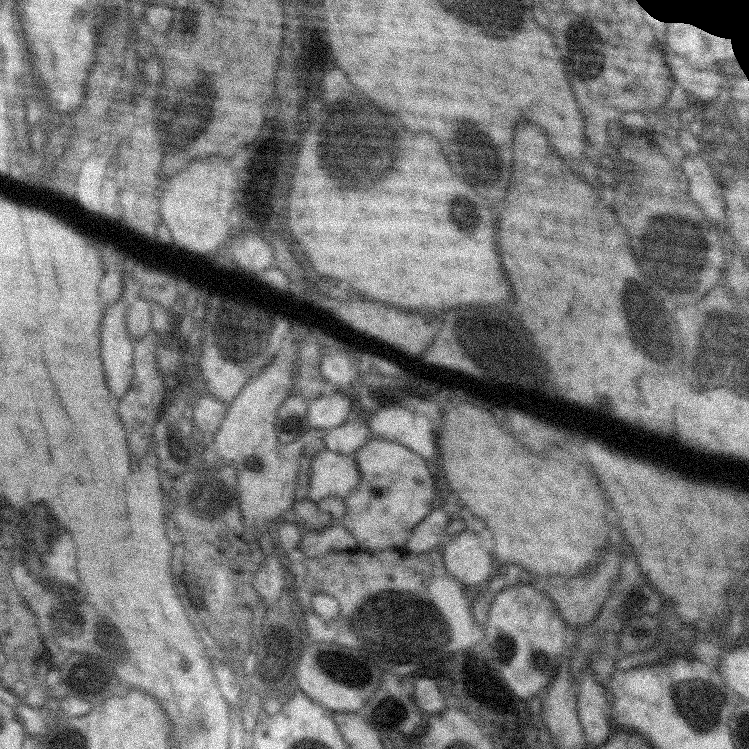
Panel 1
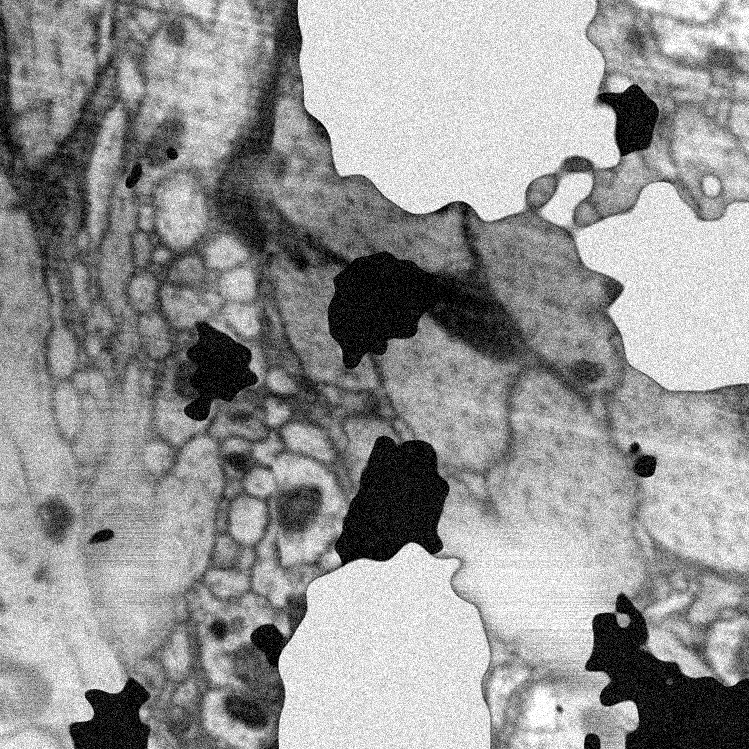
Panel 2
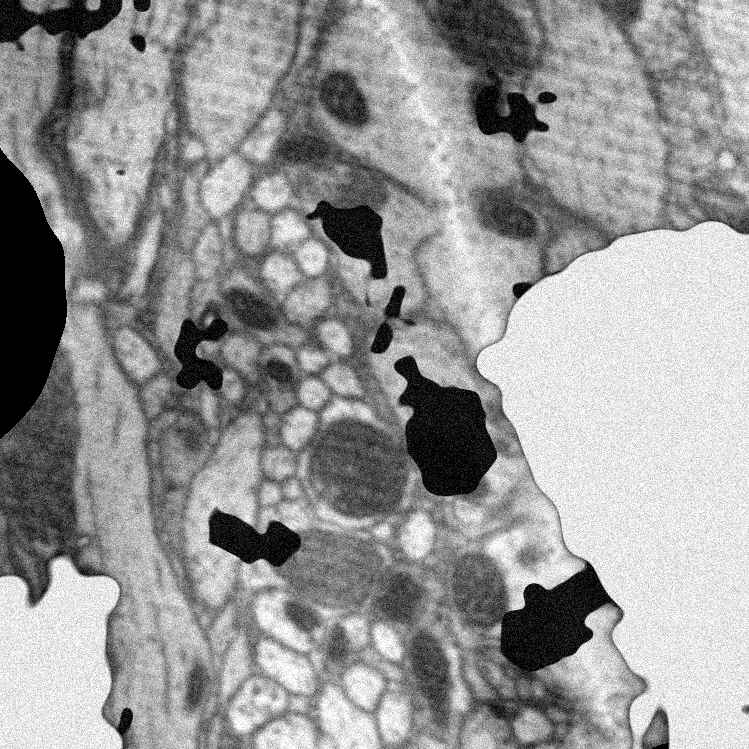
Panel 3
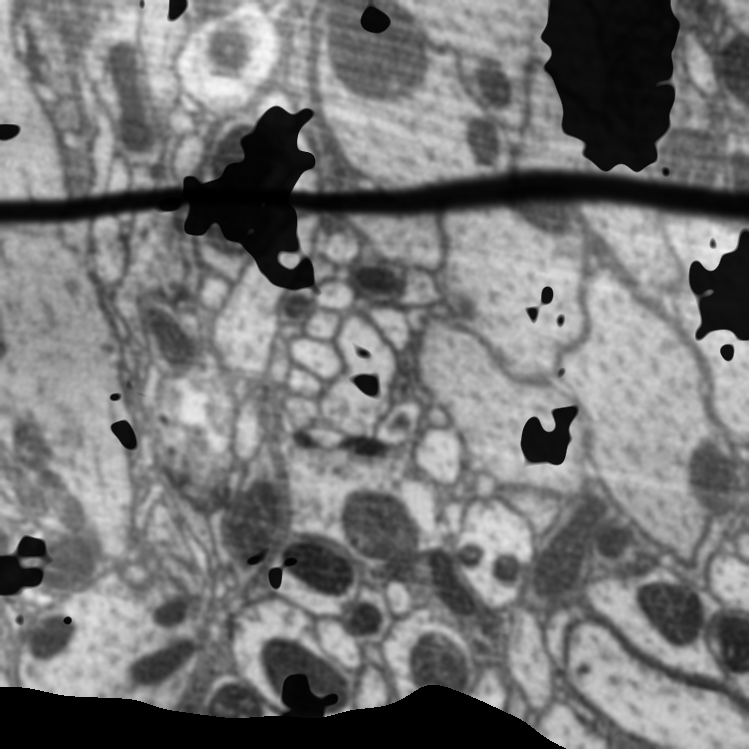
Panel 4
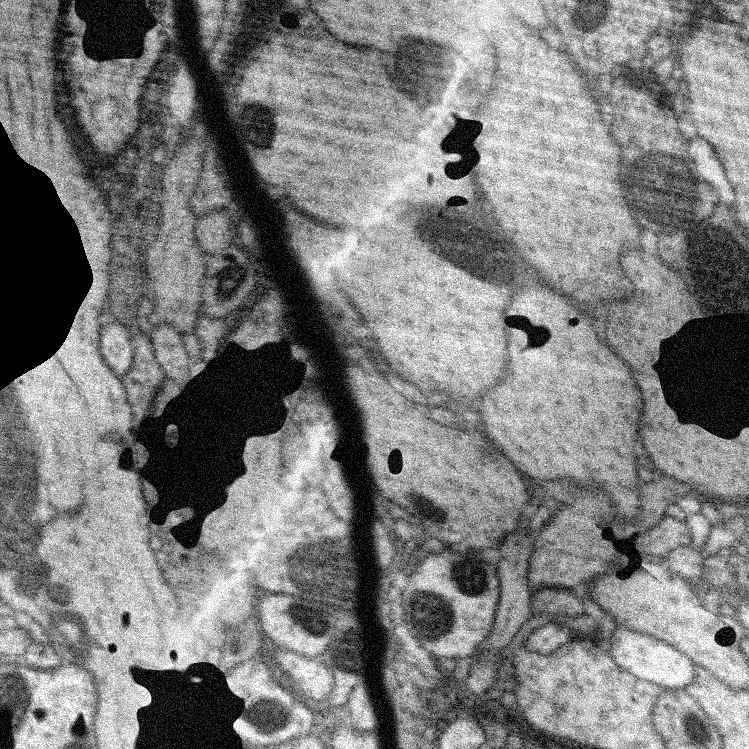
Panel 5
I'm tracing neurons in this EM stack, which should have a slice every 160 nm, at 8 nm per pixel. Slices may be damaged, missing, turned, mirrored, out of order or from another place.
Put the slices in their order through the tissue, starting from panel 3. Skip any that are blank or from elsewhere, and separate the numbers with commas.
3, 5, 2, 1, 4

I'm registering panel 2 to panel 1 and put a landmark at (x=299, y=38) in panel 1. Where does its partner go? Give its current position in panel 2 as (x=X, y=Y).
(x=291, y=9)

